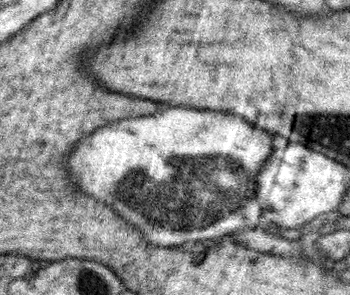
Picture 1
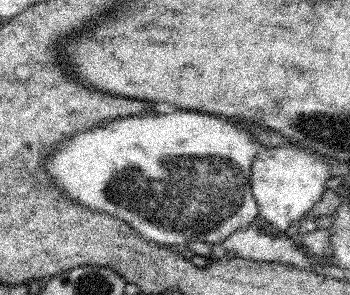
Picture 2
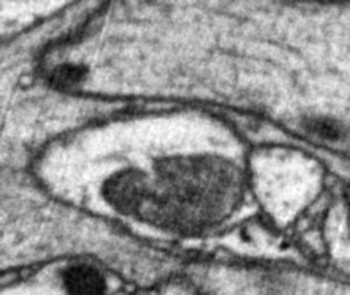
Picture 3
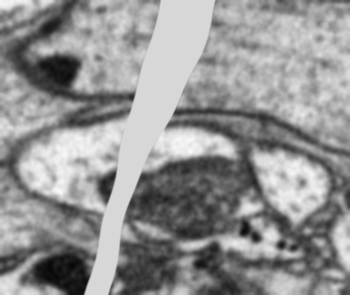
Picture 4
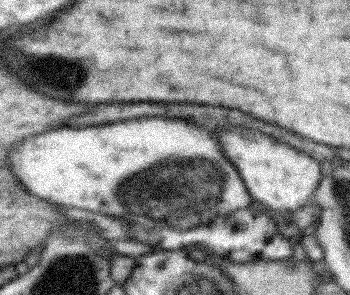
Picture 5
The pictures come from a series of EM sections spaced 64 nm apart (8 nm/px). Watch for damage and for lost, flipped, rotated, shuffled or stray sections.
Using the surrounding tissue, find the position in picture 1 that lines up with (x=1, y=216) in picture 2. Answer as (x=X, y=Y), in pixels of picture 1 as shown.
(x=0, y=206)

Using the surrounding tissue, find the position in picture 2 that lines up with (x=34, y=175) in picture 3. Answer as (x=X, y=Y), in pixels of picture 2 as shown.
(x=32, y=172)

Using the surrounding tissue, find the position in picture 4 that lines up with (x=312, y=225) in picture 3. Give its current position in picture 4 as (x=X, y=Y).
(x=323, y=230)

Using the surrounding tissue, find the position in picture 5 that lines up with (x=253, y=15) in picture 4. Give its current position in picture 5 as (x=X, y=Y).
(x=232, y=7)

